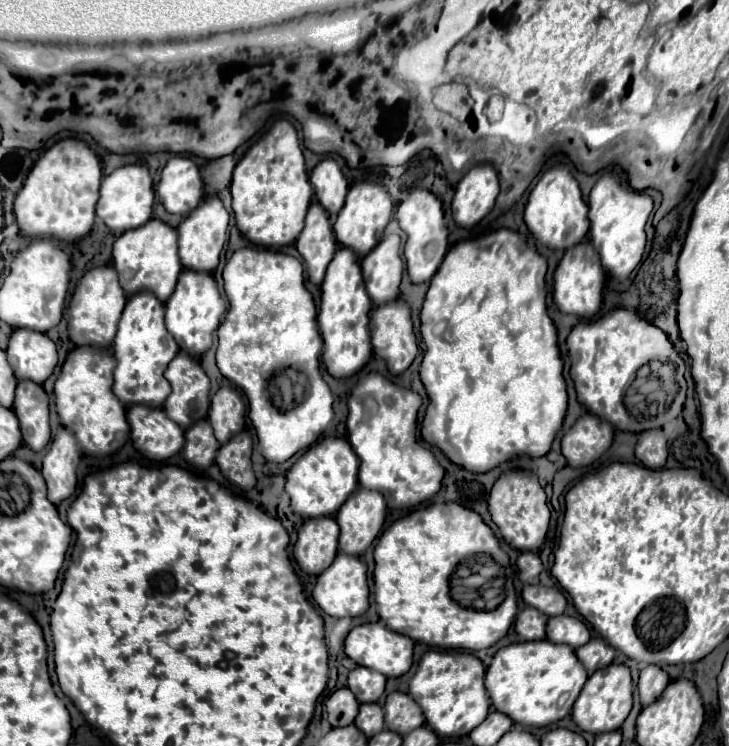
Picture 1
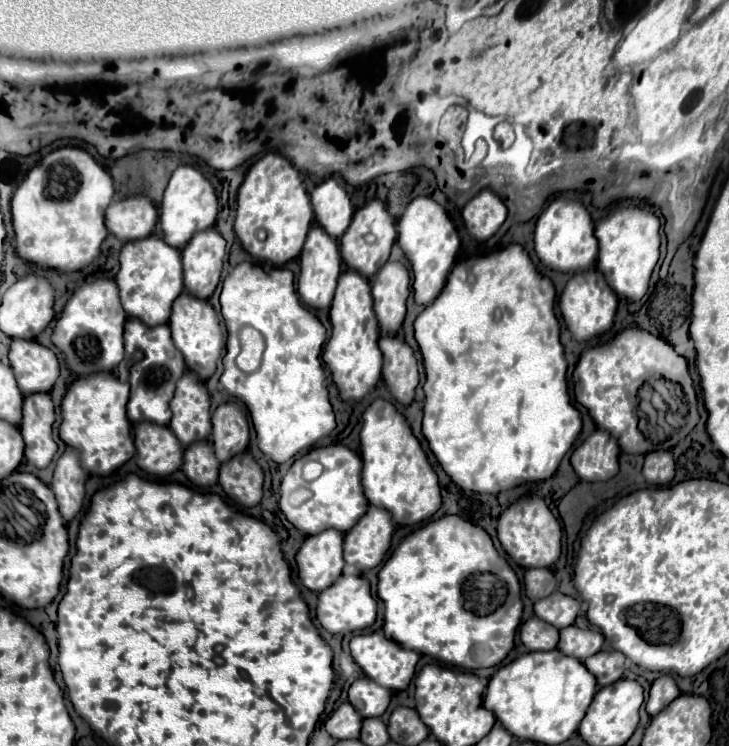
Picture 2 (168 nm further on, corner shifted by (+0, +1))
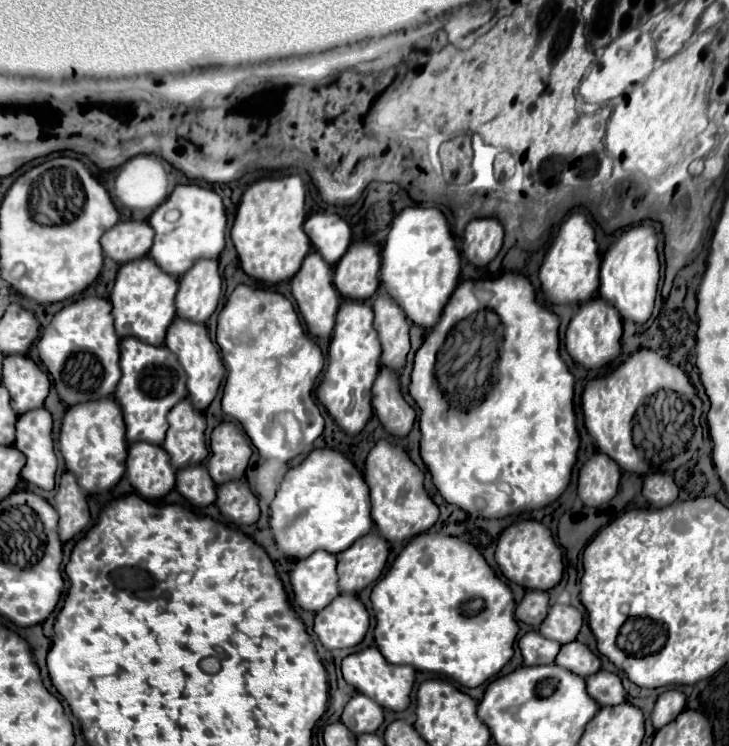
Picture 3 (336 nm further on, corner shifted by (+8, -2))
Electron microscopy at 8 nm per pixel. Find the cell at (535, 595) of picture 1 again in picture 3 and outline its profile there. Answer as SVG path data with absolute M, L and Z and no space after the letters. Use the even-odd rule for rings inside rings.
M553 605L539 627L539 633L557 643L571 643L583 625L583 615L571 605Z

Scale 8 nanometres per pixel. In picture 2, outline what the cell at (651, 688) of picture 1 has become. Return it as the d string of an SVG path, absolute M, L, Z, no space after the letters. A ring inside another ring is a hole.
M663 674L661 678L653 680L651 690L649 690L649 700L647 700L647 712L651 716L655 716L657 712L661 712L671 700L675 700L679 696L679 688L673 682L671 676Z

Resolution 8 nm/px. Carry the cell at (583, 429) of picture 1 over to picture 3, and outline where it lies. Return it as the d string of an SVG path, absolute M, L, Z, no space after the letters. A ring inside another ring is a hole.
M595 453L593 459L589 459L579 475L579 499L585 507L601 507L609 503L619 489L621 469L613 459L609 459L603 453Z

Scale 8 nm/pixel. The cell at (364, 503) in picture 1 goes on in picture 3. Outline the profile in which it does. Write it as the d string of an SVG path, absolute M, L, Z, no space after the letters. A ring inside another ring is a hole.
M377 531L357 539L347 551L337 555L337 575L343 593L357 595L367 585L375 583L387 563L389 545Z

